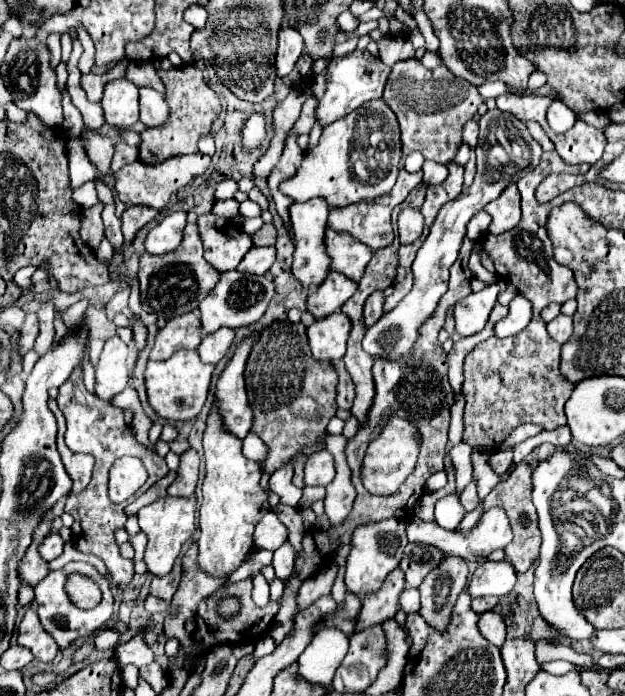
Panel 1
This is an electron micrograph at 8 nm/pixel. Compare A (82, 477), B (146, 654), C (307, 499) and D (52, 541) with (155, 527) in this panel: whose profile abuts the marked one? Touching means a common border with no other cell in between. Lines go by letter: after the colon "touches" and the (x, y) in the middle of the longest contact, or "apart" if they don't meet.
A: apart
B: apart
C: apart
D: apart

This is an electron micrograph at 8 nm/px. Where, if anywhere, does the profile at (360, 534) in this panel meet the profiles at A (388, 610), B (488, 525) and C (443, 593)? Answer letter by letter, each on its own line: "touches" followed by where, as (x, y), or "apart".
A: touches (382, 583)
B: touches (406, 532)
C: apart

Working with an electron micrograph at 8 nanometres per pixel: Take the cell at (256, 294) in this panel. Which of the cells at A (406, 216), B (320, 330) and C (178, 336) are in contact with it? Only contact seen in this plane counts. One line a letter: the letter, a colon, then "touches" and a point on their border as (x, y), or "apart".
A: apart
B: apart
C: touches (200, 322)

